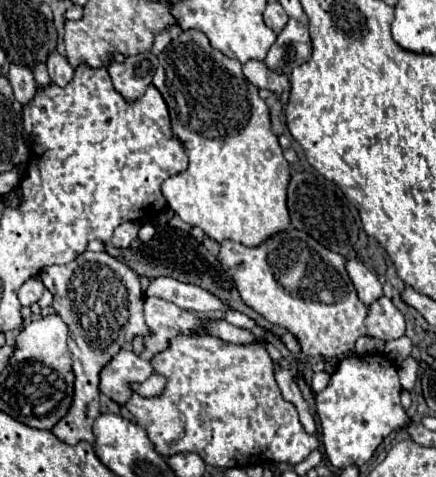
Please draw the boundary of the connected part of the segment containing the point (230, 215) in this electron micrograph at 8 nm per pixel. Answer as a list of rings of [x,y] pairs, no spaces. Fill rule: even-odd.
[[[188,29],[188,31],[182,31],[180,37],[176,41],[172,41],[160,55],[158,55],[160,63],[158,63],[158,69],[154,73],[154,87],[162,93],[166,105],[168,105],[168,111],[170,111],[170,119],[172,119],[172,131],[174,135],[182,141],[186,153],[188,153],[188,159],[190,159],[190,165],[184,173],[178,173],[170,179],[166,179],[162,183],[162,193],[168,201],[168,205],[174,209],[174,213],[178,213],[178,217],[188,223],[188,225],[196,225],[200,227],[210,239],[214,241],[236,241],[240,245],[262,245],[264,241],[268,241],[268,237],[272,237],[272,233],[280,233],[280,229],[290,229],[290,215],[288,215],[288,207],[286,207],[286,187],[288,187],[288,181],[290,181],[290,167],[288,167],[288,161],[284,159],[282,155],[282,149],[280,149],[280,143],[278,143],[278,137],[272,133],[272,127],[270,127],[270,113],[268,113],[268,105],[258,97],[258,89],[242,75],[242,65],[236,61],[236,59],[230,59],[230,57],[224,57],[218,49],[212,49],[208,37],[204,37],[204,33],[200,33],[198,29]]]

